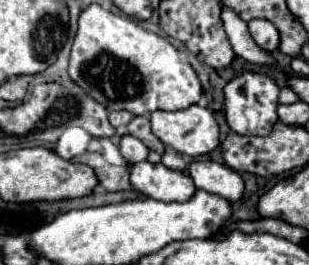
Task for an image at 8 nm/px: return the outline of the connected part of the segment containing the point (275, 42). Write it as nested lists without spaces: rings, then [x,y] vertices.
[[[251,20],[249,34],[263,50],[273,52],[279,48],[279,30],[269,20]]]

